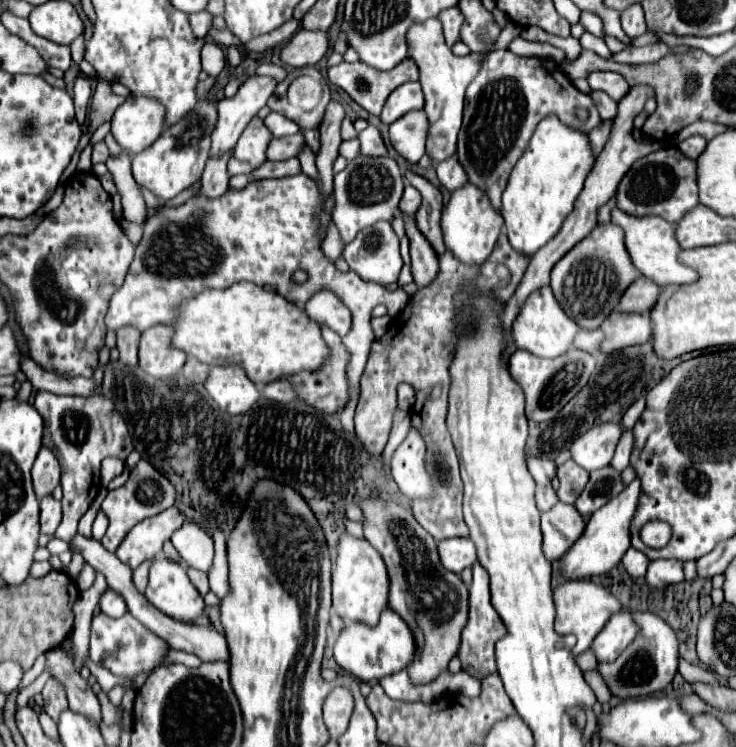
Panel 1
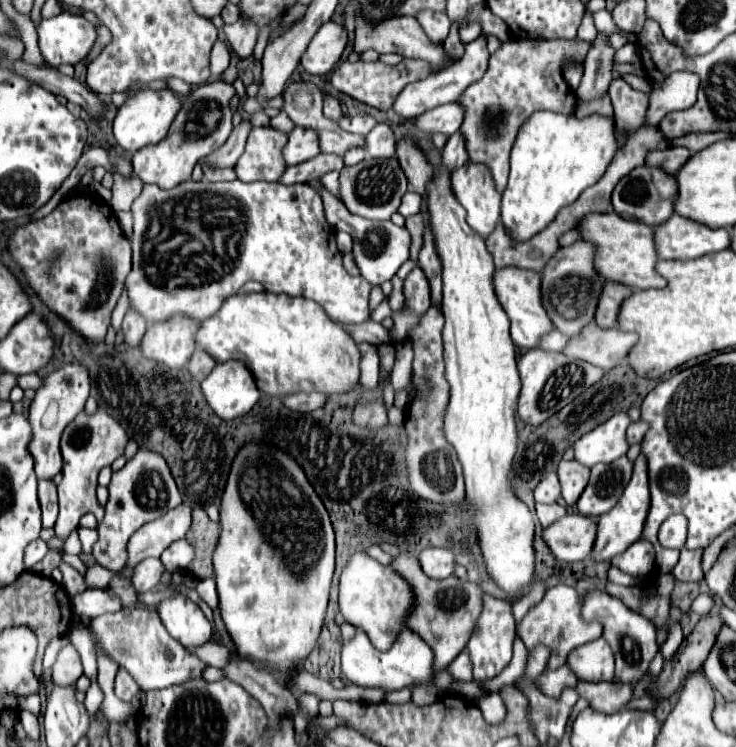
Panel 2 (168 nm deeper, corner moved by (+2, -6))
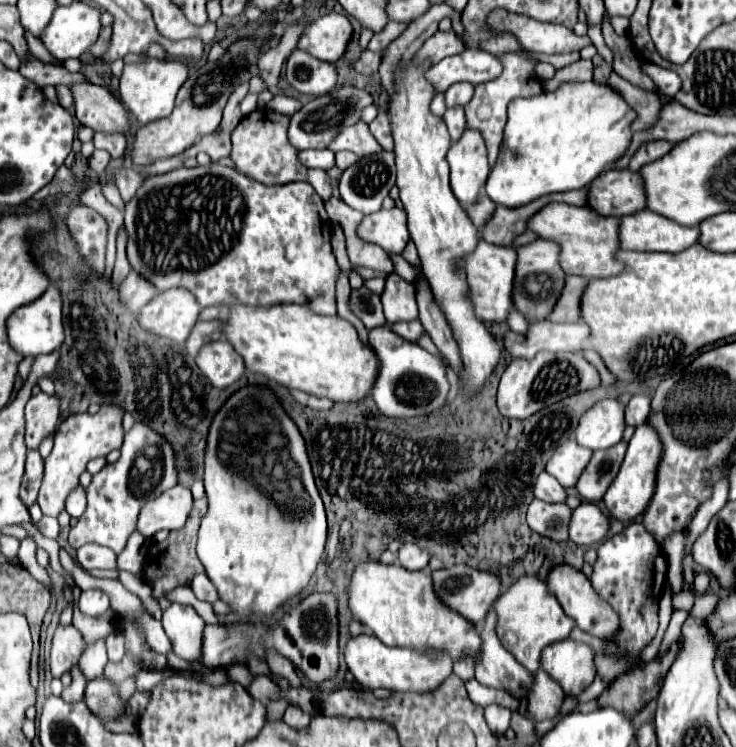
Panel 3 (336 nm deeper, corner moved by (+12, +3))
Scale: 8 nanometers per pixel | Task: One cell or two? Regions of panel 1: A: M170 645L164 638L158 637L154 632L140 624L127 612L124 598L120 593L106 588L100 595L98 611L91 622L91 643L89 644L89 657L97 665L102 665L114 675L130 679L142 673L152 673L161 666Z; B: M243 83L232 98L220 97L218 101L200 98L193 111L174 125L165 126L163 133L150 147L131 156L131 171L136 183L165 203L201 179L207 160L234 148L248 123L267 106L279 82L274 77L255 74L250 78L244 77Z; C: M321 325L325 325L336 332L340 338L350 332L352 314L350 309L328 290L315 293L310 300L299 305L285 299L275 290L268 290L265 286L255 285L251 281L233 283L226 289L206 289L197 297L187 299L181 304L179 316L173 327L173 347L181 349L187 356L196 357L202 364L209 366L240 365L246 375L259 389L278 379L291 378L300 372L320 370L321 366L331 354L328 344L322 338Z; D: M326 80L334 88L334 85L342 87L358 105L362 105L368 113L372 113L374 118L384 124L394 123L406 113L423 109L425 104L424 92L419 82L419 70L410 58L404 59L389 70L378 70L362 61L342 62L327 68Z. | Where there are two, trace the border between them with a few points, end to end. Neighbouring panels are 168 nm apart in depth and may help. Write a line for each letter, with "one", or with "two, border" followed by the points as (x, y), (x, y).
A: two, border (98, 611), (113, 617), (127, 612)
B: two, border (217, 101), (218, 117), (210, 134), (208, 153), (210, 156)
C: two, border (302, 305), (311, 316), (321, 324)
D: two, border (418, 81), (408, 81), (400, 84), (387, 97), (377, 118)

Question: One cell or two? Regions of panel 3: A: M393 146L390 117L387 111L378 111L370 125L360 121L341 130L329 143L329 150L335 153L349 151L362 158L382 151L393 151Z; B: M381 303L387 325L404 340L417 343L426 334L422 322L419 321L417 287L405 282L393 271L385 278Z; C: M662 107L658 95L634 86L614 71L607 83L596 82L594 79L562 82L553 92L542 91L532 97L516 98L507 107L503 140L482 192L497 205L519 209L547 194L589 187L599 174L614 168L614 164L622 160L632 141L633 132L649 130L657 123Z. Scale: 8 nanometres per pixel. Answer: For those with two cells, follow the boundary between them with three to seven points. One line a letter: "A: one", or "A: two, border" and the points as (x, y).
A: two, border (369, 125), (369, 132), (383, 150)
B: two, border (418, 318), (396, 321), (390, 325)
C: two, border (606, 83), (617, 89), (636, 113), (630, 125), (633, 131)

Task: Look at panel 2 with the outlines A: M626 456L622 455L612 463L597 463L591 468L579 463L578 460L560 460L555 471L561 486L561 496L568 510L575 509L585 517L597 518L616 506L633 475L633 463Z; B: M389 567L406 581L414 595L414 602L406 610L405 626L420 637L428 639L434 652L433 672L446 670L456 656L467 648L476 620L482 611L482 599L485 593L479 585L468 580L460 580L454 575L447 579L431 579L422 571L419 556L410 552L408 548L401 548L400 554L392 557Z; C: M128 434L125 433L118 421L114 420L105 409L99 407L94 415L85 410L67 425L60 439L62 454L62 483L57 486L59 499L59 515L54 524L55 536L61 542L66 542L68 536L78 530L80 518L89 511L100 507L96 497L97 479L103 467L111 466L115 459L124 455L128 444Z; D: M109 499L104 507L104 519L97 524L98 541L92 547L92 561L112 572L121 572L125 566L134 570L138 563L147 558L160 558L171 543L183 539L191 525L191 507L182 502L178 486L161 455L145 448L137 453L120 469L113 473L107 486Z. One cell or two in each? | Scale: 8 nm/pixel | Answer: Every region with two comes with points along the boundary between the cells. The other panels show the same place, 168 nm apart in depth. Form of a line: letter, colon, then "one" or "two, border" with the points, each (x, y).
A: two, border (590, 468), (588, 480), (574, 505), (575, 508)
B: one
C: one
D: two, border (182, 503), (170, 508), (158, 518), (153, 518), (146, 522), (127, 540), (125, 565)

